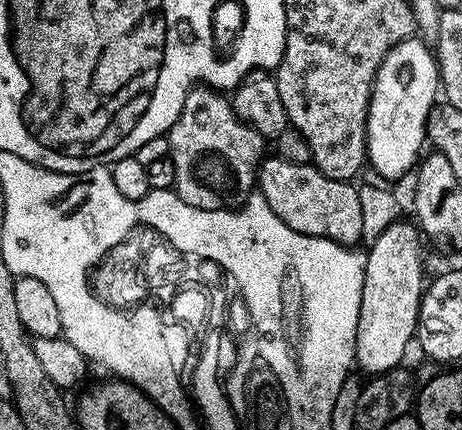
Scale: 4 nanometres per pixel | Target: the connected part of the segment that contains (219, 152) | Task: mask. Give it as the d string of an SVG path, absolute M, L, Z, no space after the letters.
M206 86L192 88L185 98L185 106L177 122L171 127L166 138L171 147L169 155L175 175L173 191L182 200L189 202L189 206L197 206L201 210L234 209L242 205L247 197L256 191L257 166L265 159L265 153L269 148L268 141L264 140L261 134L257 134L257 130L241 122L241 118L237 118L237 114L231 109L230 99L222 91Z

